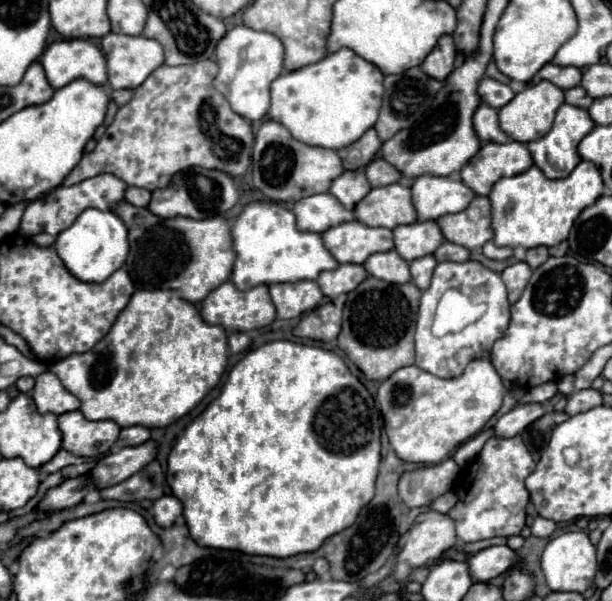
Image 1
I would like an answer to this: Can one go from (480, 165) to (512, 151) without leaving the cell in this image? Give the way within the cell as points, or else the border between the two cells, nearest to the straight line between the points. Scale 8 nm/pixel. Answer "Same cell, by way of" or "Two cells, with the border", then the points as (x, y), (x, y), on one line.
Same cell, by way of (494, 164), (502, 153)

